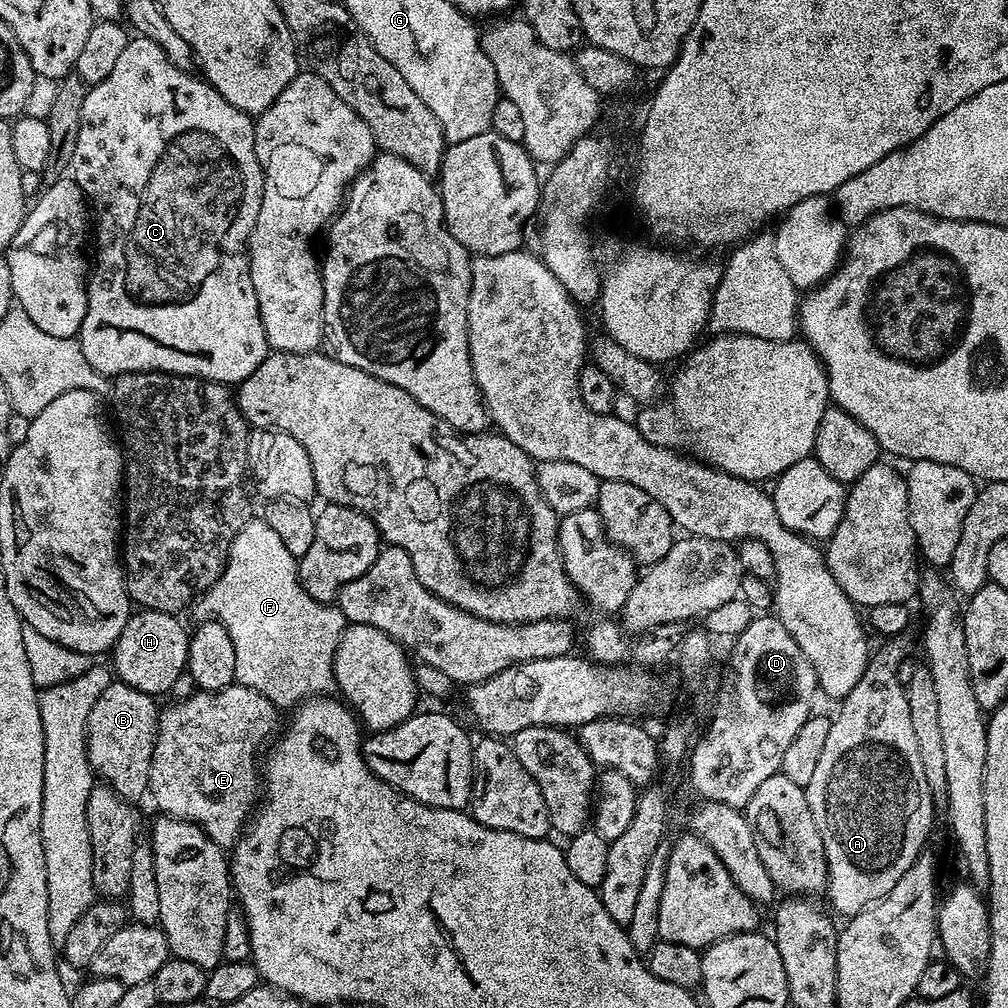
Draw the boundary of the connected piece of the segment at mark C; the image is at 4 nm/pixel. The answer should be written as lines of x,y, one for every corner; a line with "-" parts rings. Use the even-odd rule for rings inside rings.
137,35
135,38
129,39
126,50
122,50
122,54
118,58
118,62
114,65
114,70
110,70
107,78
102,78
102,82
91,85
85,94
85,101
82,105
81,126
78,131
78,142
75,143
73,158
70,163
70,176
75,180
78,187
84,191
85,201
90,205
91,211
94,213
94,236
96,232
96,264
91,265
90,275
88,277
88,301
86,302
86,318
80,327
79,341
82,354
86,354
86,362
90,362
90,366
94,366
94,370
98,370
103,376
115,378
126,374
127,372
169,372
170,374
178,374
179,376
197,376
203,380
213,380
219,384
227,384
229,386
239,386
243,380
250,378
250,374
254,374
254,370
258,370
258,366
262,366
262,362
270,354
268,339
266,338
266,330
262,326
262,318
258,310
258,294
254,294
254,282
250,278
250,270
248,269
248,239
252,237
254,230
254,222
258,218
258,210
262,202
262,194
264,193
264,175
260,169
260,163
256,157
254,150
254,134
256,126
253,117
247,112
238,110
234,106
230,106
230,102
226,102
226,98
222,98
222,94
218,94
218,90
212,87
207,80
199,75
191,76
191,71
174,66
174,62
170,62
170,58
166,58
166,54
162,54
162,46
155,44
150,38

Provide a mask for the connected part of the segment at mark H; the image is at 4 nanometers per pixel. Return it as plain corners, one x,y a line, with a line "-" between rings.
147,610
133,611
129,616
118,642
110,649
110,667
115,679
121,680
126,686
134,686
134,690
142,690
142,694
150,694
153,698
171,693
178,674
185,672
188,666
189,629
184,629
179,615
171,612
150,612

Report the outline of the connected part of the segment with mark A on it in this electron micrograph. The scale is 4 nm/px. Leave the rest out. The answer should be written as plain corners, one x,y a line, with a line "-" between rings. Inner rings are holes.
907,635
887,637
881,643
884,645
869,655
862,678
858,678
854,690
839,701
840,713
831,717
826,746
822,746
818,767
806,789
810,814
814,814
814,826
818,826
828,863
826,897
837,917
857,916
861,910
894,890
894,882
898,882
898,878
910,870
914,858
925,851
927,844
924,843
932,828
934,805
910,722
908,693
902,678
900,682
900,663
908,652
908,639

